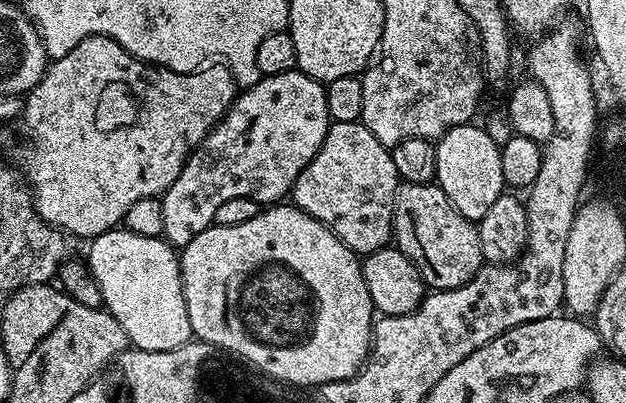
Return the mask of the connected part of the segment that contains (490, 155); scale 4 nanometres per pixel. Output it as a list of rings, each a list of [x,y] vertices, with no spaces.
[[[475,124],[454,126],[437,139],[434,146],[436,185],[452,200],[456,212],[469,222],[477,223],[492,208],[492,203],[507,189],[504,171],[500,169],[500,146],[486,130]]]

